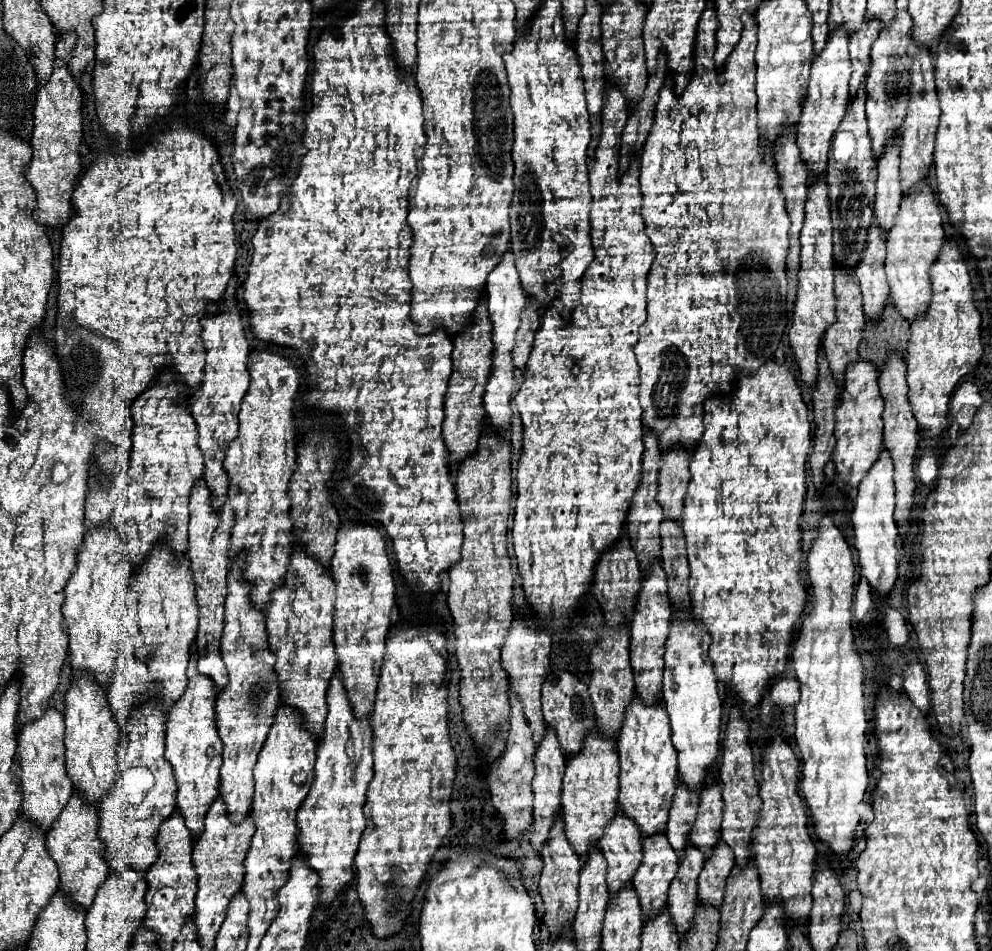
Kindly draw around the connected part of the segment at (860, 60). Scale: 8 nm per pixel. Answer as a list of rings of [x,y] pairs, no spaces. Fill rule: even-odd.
[[[866,20],[864,26],[850,38],[850,60],[852,60],[852,78],[850,78],[850,98],[856,98],[864,92],[866,76],[870,72],[870,48],[878,38],[880,22]]]

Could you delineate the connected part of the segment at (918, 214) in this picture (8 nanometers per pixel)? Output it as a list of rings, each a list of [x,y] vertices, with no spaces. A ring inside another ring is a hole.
[[[920,182],[920,186],[920,190],[912,190],[912,196],[902,198],[900,214],[896,216],[896,224],[886,240],[886,276],[890,284],[890,302],[908,322],[922,318],[928,312],[928,304],[932,298],[930,266],[936,262],[946,240],[936,196],[926,182]]]

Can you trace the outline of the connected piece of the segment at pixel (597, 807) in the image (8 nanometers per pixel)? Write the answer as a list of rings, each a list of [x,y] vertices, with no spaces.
[[[592,730],[592,734],[584,742],[584,750],[576,756],[572,756],[566,764],[566,774],[562,782],[562,816],[564,816],[564,832],[568,842],[572,844],[574,852],[586,860],[586,854],[592,846],[598,846],[598,840],[604,834],[604,828],[610,824],[610,820],[618,812],[618,802],[616,798],[619,795],[619,759],[616,751],[616,742],[614,740],[604,740],[598,730]]]

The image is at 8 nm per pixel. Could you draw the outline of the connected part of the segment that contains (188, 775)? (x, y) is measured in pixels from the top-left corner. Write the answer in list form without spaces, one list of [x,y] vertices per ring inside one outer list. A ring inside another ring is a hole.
[[[196,646],[192,648],[192,658],[188,662],[188,686],[184,696],[172,706],[166,722],[166,760],[172,764],[176,778],[176,810],[182,814],[192,838],[198,840],[204,830],[204,818],[212,806],[212,798],[218,796],[218,770],[222,766],[222,742],[216,734],[214,704],[216,694],[208,676],[196,670]]]

